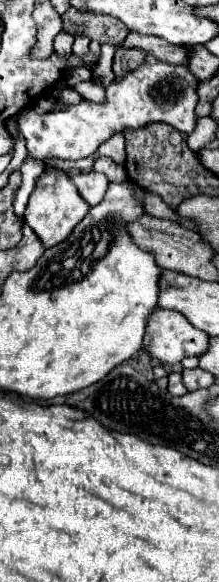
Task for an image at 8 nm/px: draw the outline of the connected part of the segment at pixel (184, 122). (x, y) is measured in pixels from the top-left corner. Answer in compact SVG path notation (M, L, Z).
M146 55L142 67L130 71L120 83L112 83L106 87L106 103L80 101L78 105L66 111L50 111L38 115L34 109L26 109L18 119L18 129L26 139L28 157L34 161L46 159L64 159L76 161L92 155L104 141L108 141L116 131L124 127L144 127L146 123L164 121L178 131L192 133L196 115L196 85L198 79L184 65L166 65L154 61L154 57Z

